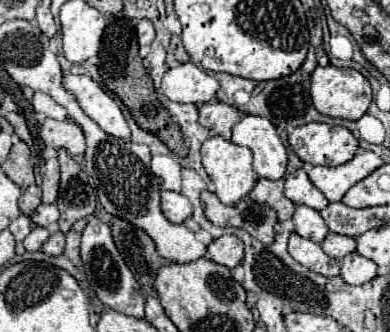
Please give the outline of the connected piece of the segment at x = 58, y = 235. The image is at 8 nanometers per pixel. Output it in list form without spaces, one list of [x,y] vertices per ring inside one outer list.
[[[61,231],[51,233],[51,237],[49,237],[47,243],[43,245],[43,253],[47,253],[47,255],[55,255],[55,257],[61,255],[63,249],[65,249],[65,235],[63,235]]]

